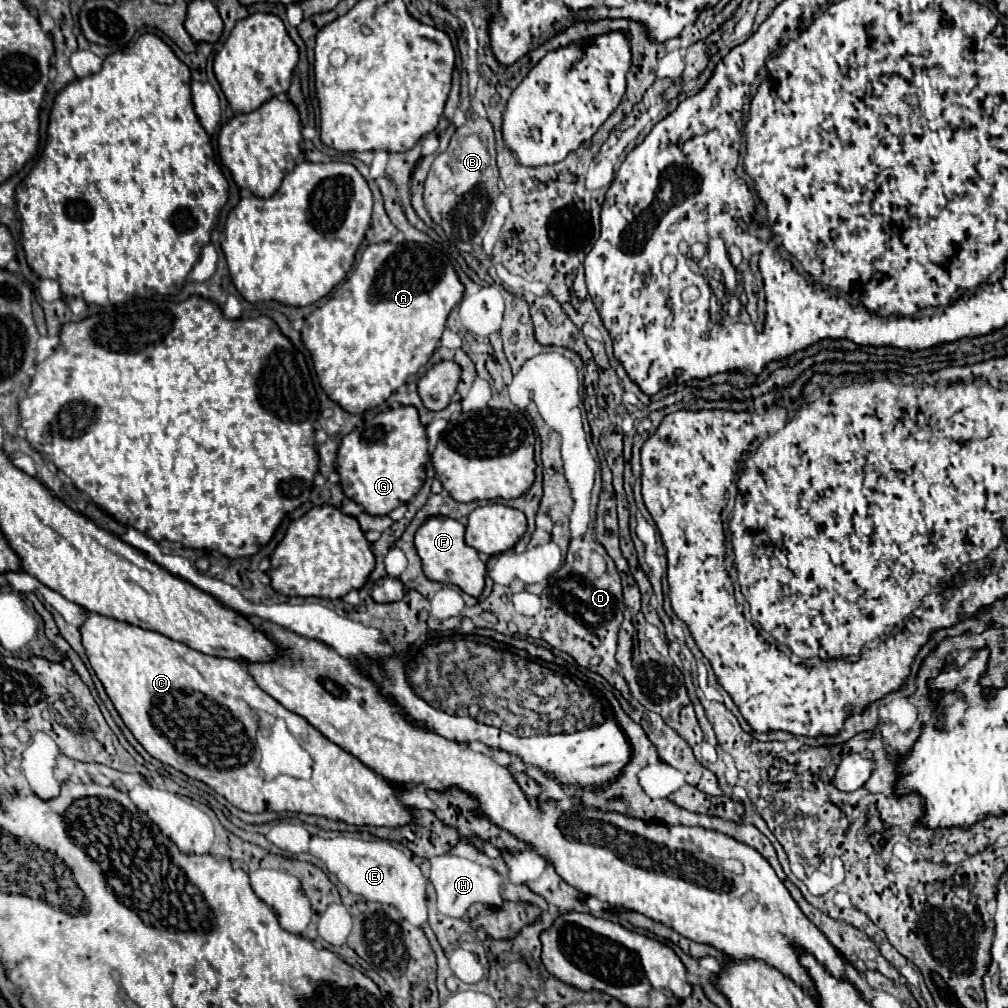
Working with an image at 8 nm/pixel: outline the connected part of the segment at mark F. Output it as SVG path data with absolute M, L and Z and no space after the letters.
M430 517L414 537L416 551L424 565L424 575L430 581L438 583L450 583L460 587L464 593L478 597L484 589L484 577L486 577L486 563L478 557L478 551L468 547L464 543L464 525L450 517Z

